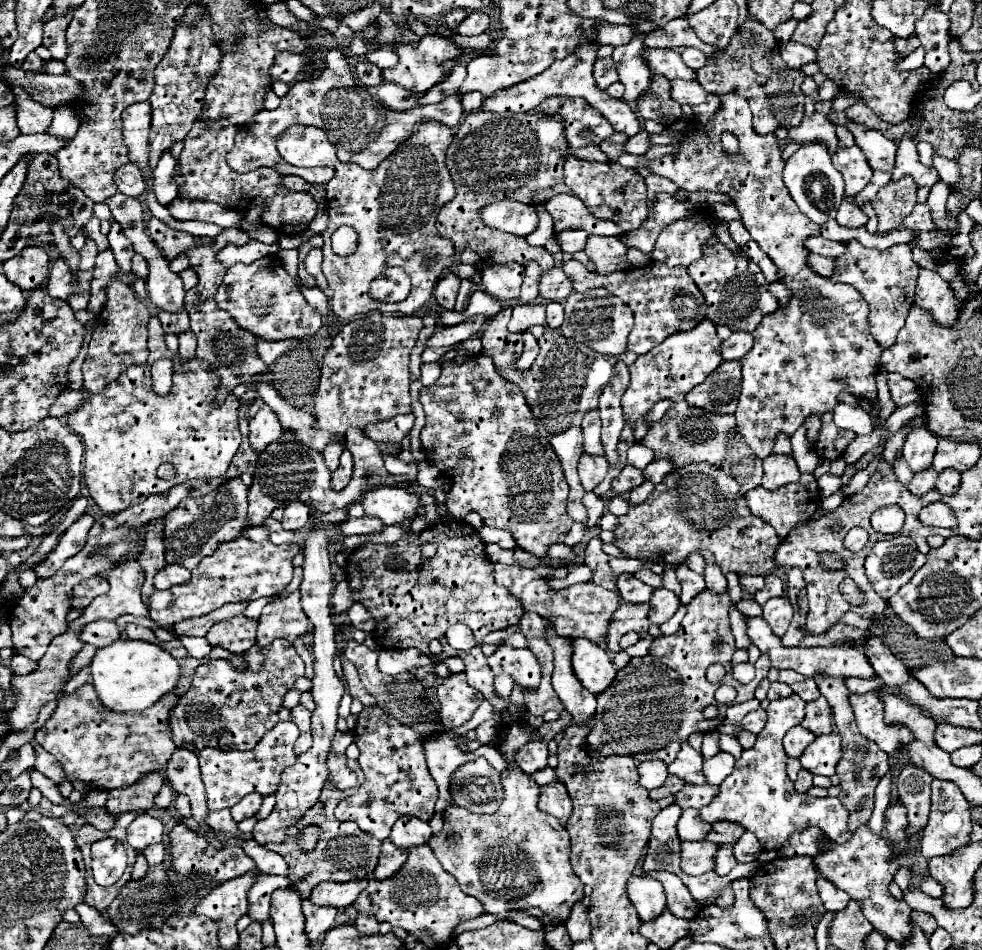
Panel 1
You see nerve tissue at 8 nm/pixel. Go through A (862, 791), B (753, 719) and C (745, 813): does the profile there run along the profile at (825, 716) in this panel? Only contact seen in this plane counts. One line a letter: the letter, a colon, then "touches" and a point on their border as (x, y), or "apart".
A: touches (831, 710)
B: apart
C: touches (804, 713)

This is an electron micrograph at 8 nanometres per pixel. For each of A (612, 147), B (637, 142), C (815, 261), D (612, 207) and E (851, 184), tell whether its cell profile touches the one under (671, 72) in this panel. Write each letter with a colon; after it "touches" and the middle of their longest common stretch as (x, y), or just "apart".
A: apart
B: apart
C: apart
D: apart
E: apart

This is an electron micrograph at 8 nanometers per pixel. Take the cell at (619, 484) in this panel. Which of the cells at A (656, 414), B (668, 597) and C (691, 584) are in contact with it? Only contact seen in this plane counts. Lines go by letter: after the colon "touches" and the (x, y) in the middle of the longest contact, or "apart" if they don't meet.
A: apart
B: apart
C: apart

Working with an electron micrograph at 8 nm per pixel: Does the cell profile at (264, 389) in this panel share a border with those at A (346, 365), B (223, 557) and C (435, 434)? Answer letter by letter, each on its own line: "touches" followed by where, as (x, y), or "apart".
A: touches (323, 429)
B: apart
C: apart

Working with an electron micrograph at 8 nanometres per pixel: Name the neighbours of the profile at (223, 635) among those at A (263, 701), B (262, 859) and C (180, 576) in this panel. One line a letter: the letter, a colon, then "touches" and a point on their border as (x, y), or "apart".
A: touches (248, 650)
B: apart
C: apart

